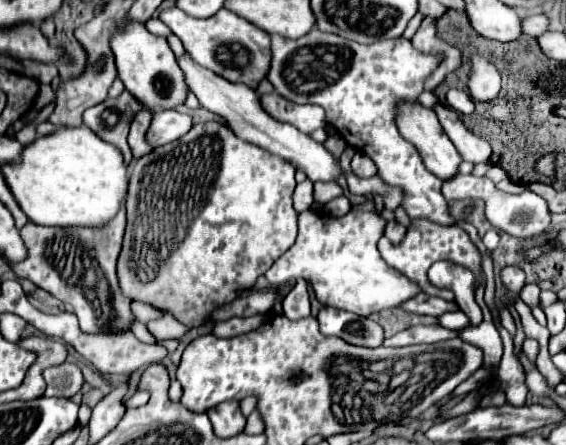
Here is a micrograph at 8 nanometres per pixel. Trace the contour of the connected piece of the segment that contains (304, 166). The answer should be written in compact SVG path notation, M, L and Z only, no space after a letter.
M187 53L177 57L177 65L183 69L185 81L187 81L189 89L195 93L195 97L199 99L199 103L203 105L203 109L221 115L227 121L227 125L235 131L235 135L239 135L243 141L259 145L265 151L271 151L271 155L283 157L297 171L303 171L311 181L335 181L343 173L339 163L321 143L313 141L305 133L299 133L299 129L295 129L293 125L275 121L269 113L265 113L259 103L259 95L253 89L245 87L243 83L225 81L217 73L197 65Z

